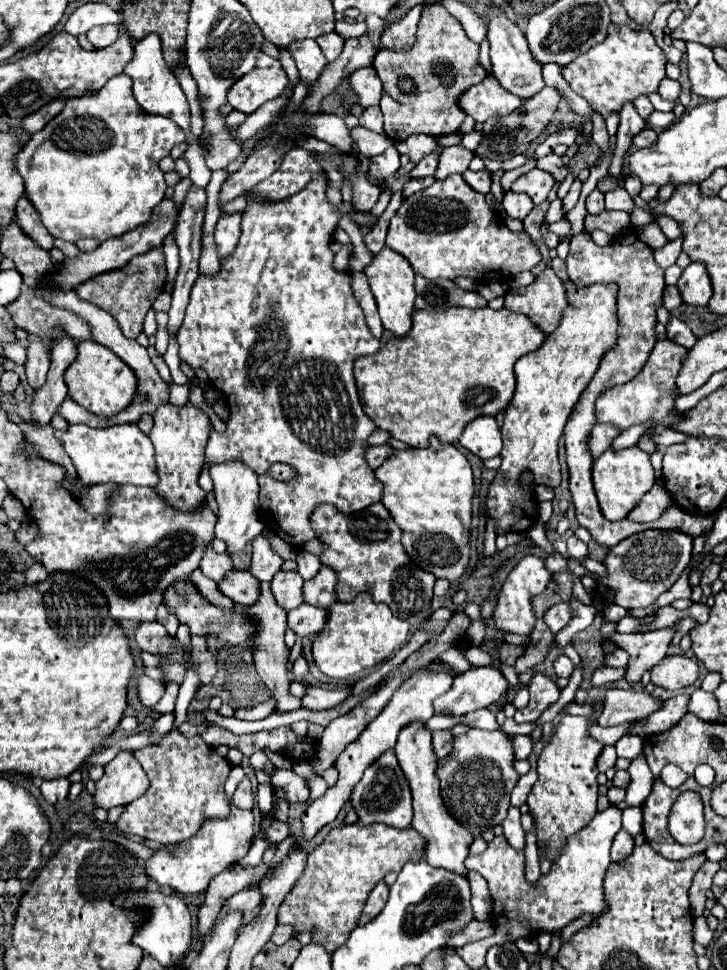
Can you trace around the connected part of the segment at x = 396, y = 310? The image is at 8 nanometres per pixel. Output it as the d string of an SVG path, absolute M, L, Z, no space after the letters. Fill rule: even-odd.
M382 248L382 252L378 252L374 256L372 264L366 266L364 274L368 276L384 328L398 338L406 336L408 330L412 328L412 312L414 312L414 300L416 300L414 270L412 270L410 262L404 256L400 256L398 252L390 250L390 248Z

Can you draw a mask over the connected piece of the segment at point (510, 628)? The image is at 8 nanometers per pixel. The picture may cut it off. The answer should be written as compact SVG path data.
M524 556L508 574L508 578L504 580L500 594L498 594L498 604L492 616L494 622L494 630L496 634L522 634L522 636L530 636L532 630L536 628L536 612L532 606L532 600L542 594L550 582L552 574L548 572L544 560L540 556Z

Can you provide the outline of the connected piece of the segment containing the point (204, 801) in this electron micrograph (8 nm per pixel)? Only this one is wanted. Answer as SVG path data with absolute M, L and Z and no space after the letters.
M172 730L156 746L136 750L136 758L150 778L150 788L144 796L126 806L116 826L126 834L138 834L158 844L176 844L188 840L208 818L230 814L230 802L224 792L224 782L230 774L230 762L216 754L200 734L186 738Z

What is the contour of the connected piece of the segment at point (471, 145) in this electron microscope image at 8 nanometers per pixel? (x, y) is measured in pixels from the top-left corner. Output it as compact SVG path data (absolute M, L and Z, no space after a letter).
M482 132L462 134L462 140L460 140L460 144L462 144L466 150L470 150L470 152L476 152L478 146L480 146L480 142L482 142Z

